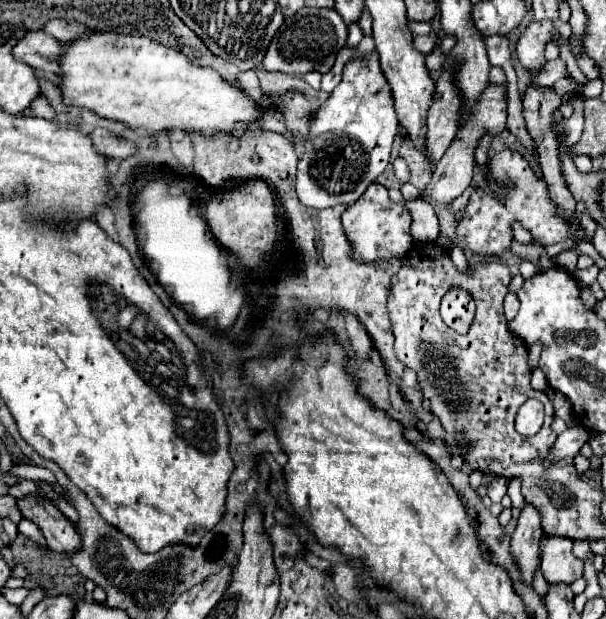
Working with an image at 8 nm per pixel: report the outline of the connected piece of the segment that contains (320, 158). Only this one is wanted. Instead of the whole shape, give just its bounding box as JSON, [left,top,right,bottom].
[297,50,399,208]

